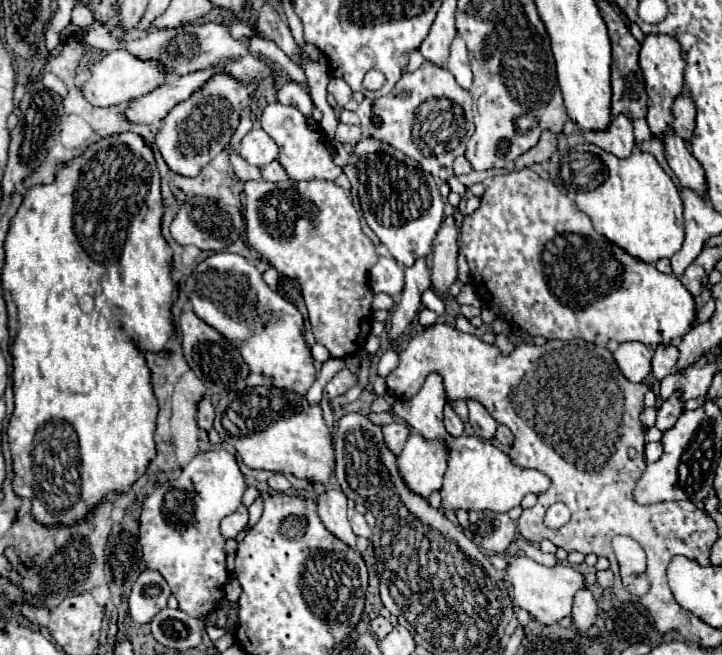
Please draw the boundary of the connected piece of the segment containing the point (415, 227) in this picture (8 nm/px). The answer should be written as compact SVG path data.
M371 136L359 140L351 154L357 158L359 202L369 228L403 266L411 266L417 258L427 256L445 218L445 204L441 194L433 194L435 186L423 184L419 164L397 148Z

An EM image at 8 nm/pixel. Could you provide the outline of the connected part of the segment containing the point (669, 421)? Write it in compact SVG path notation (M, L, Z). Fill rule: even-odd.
M677 390L671 398L667 398L667 400L663 400L663 404L661 404L661 408L659 408L659 412L657 412L657 428L661 430L661 432L667 432L669 428L673 428L675 426L675 422L679 420L679 416L683 414L683 400L681 400L681 390Z

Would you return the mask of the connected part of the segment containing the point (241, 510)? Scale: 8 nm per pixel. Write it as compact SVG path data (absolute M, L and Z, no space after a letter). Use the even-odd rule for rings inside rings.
M239 506L233 514L229 514L227 518L221 520L221 534L225 538L235 538L249 522L249 516L247 516L247 508L245 506Z

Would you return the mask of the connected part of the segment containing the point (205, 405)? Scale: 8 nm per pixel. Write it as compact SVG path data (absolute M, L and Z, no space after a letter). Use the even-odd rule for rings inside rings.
M203 398L203 400L199 402L199 412L197 412L199 428L205 430L205 432L209 432L211 426L213 426L213 418L215 418L215 414L213 414L213 406L211 406L211 402L209 402L207 398Z

